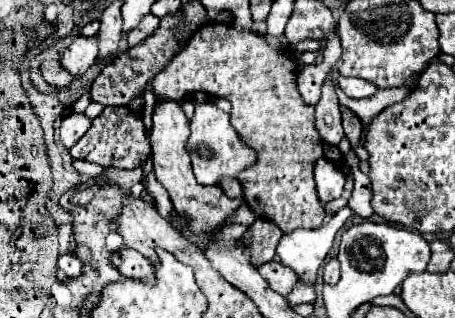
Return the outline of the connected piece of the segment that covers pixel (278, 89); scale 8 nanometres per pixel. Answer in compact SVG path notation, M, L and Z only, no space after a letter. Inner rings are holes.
M212 22L200 26L178 56L174 56L172 62L154 78L156 96L182 100L186 94L202 90L206 94L226 98L232 104L230 122L234 124L234 130L238 136L242 136L242 140L246 140L246 144L250 144L250 148L258 150L258 162L254 168L246 168L242 176L236 176L244 190L244 202L258 214L258 218L274 222L282 232L292 232L296 228L318 228L326 218L324 204L318 200L314 184L314 160L322 156L322 138L314 126L314 108L306 106L300 98L296 76L298 62L288 48L272 48L260 34L236 32L228 24Z

